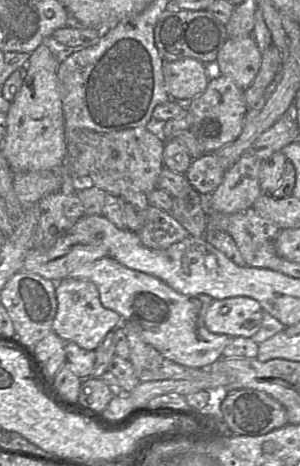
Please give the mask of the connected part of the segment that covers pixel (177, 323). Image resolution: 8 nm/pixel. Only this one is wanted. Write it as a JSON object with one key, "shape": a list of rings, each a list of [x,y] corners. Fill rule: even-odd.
{"shape":[[[111,257],[86,263],[68,278],[87,280],[95,284],[102,305],[118,313],[123,322],[135,323],[142,339],[162,356],[178,364],[204,368],[222,358],[224,348],[233,336],[210,332],[204,323],[207,309],[215,299],[208,295],[183,295],[161,279],[130,269]]]}

